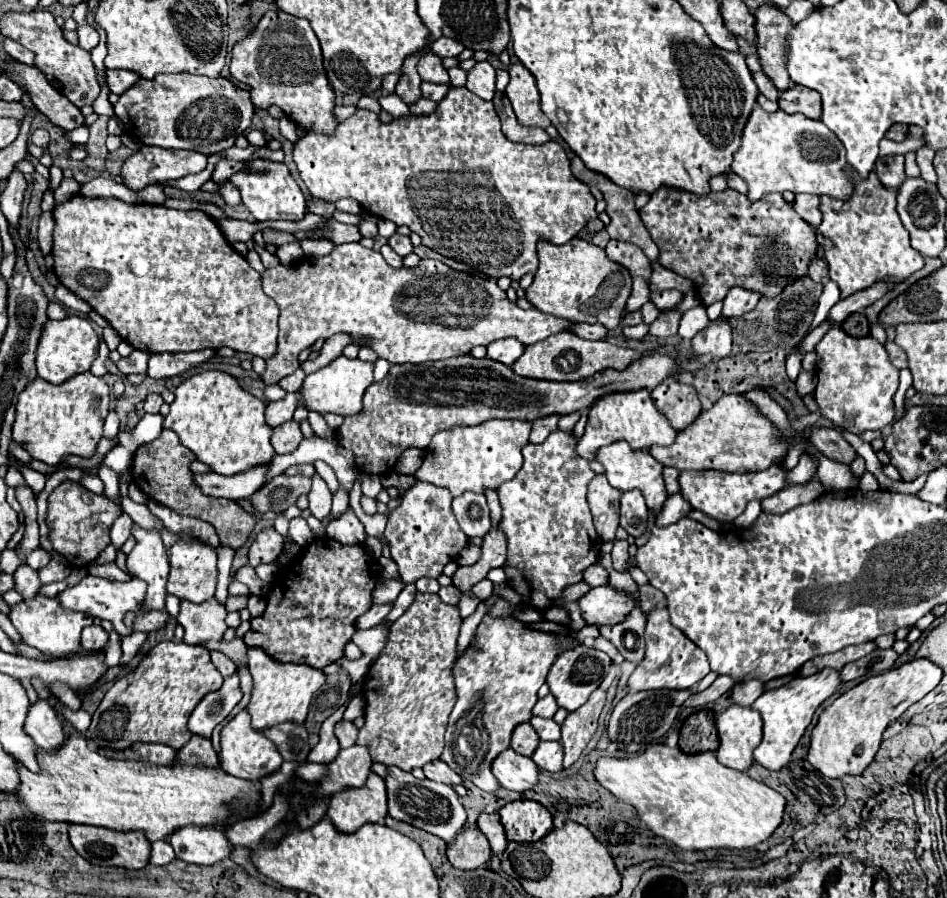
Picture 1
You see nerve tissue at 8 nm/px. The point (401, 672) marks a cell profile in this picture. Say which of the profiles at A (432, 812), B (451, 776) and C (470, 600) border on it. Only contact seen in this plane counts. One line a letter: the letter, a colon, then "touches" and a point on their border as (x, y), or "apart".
A: touches (399, 768)
B: touches (430, 762)
C: touches (459, 612)

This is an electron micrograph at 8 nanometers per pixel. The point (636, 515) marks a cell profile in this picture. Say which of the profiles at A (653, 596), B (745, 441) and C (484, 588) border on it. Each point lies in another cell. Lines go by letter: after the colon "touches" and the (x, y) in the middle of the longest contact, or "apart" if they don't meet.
A: apart
B: apart
C: apart

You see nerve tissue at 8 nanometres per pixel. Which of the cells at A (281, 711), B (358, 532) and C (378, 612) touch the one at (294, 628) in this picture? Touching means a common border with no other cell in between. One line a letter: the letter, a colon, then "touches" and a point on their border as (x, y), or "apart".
A: touches (281, 661)
B: touches (342, 542)
C: touches (363, 615)

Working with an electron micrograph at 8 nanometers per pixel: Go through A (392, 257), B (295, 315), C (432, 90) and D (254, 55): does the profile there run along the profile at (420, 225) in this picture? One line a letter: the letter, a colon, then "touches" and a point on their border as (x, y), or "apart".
A: apart
B: touches (487, 277)
C: touches (444, 94)
D: touches (324, 134)

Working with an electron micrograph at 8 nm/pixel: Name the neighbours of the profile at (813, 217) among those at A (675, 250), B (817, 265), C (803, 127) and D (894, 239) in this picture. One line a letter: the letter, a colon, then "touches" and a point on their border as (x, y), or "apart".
A: touches (801, 217)
B: apart
C: touches (807, 193)
D: touches (819, 212)

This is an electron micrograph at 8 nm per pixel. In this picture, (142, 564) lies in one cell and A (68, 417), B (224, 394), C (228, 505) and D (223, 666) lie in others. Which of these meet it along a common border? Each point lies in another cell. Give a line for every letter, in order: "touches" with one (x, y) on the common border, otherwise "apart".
A: apart
B: apart
C: apart
D: apart

